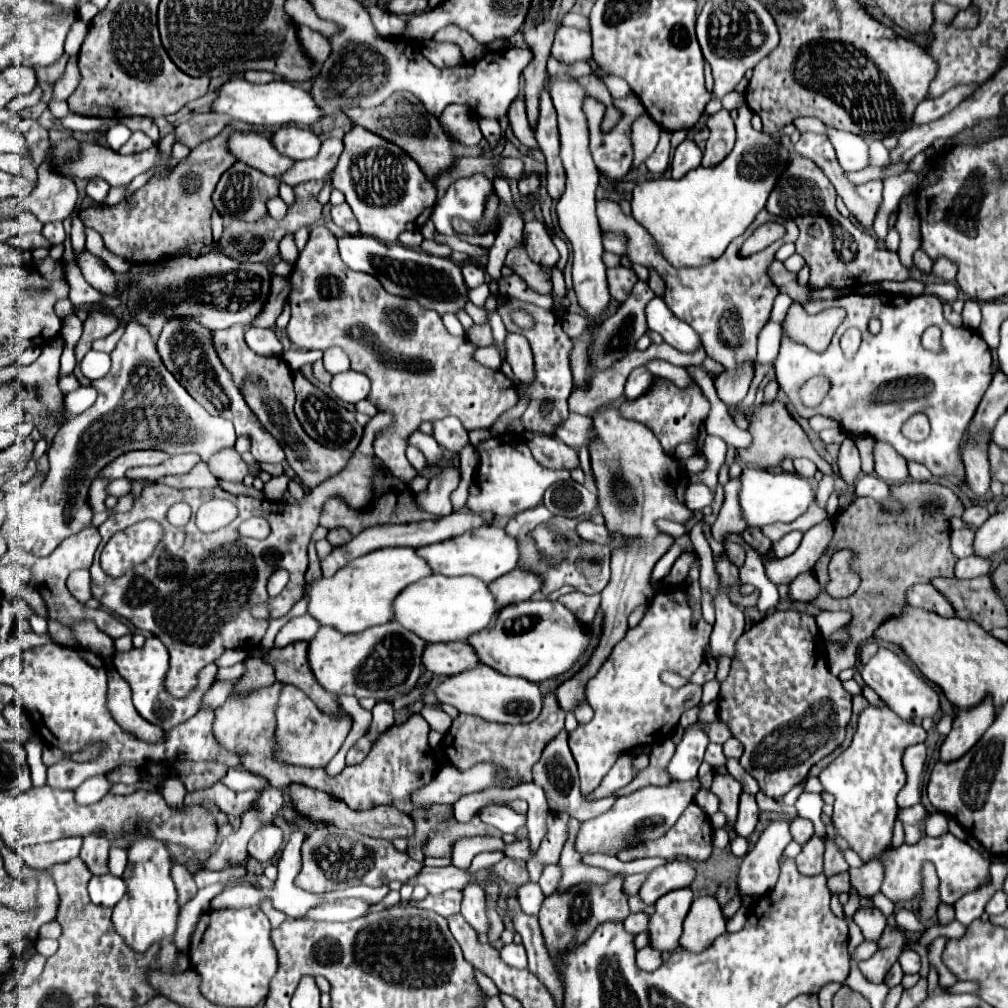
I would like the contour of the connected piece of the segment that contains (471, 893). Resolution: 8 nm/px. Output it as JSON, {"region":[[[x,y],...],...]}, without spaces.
{"region":[[[466,884],[462,890],[462,916],[478,932],[488,934],[488,918],[484,916],[484,888],[480,884]]]}

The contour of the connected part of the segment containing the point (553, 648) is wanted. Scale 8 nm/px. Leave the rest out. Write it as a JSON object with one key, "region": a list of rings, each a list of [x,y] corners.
{"region":[[[526,600],[510,604],[496,612],[486,628],[468,636],[480,664],[486,664],[500,674],[520,676],[532,682],[542,682],[564,674],[572,668],[578,656],[588,646],[588,634],[582,624],[560,602]]]}

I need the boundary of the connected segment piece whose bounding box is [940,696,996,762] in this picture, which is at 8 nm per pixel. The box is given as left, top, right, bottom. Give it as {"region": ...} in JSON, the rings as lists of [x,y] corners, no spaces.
{"region":[[[984,698],[976,708],[958,710],[954,716],[952,732],[946,736],[942,748],[940,748],[940,760],[958,760],[964,756],[988,730],[988,726],[994,722],[994,704],[992,698]]]}

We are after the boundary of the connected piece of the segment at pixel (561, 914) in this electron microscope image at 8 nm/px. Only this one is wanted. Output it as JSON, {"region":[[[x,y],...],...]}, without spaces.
{"region":[[[614,876],[608,880],[608,884],[576,884],[564,892],[570,892],[562,898],[562,892],[554,892],[542,902],[540,910],[540,928],[548,946],[548,952],[552,956],[552,962],[556,964],[556,954],[564,952],[568,948],[574,948],[582,944],[582,940],[588,940],[588,936],[594,932],[596,924],[604,920],[624,920],[630,914],[628,898],[622,888],[622,878]]]}

